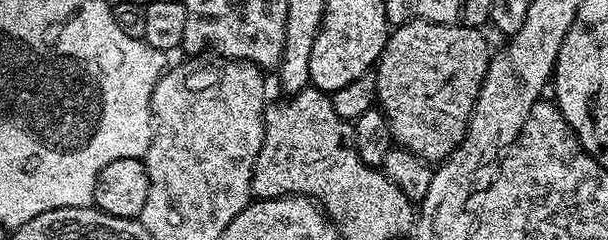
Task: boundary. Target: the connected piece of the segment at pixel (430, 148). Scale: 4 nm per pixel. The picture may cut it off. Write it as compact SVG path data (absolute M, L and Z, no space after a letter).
M423 20L405 22L390 33L375 67L376 105L385 114L394 143L400 149L409 150L425 162L437 164L448 158L461 143L491 57L491 49L481 33L480 29L464 24L441 26L438 22Z

